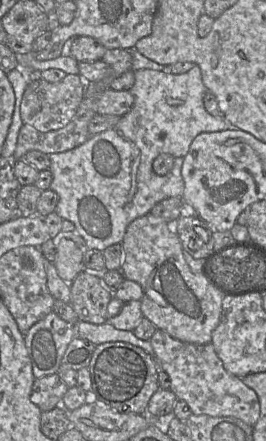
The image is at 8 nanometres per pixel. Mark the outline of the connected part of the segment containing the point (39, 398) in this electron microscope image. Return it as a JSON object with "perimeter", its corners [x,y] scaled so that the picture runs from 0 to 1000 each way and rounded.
{"perimeter":[[[214,846],[132,857],[113,907],[162,932],[233,921],[229,909],[259,878]]]}

